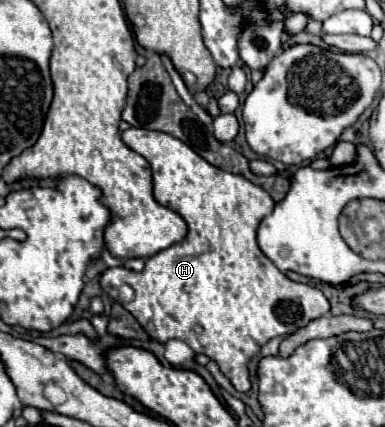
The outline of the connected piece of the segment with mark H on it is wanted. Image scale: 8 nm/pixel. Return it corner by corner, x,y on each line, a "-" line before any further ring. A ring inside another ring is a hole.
129,128
123,132
123,142
151,164
155,200
161,206
181,214
189,226
189,232
181,242
149,256
141,272
133,272
127,268
105,270
101,276
101,288
113,300
119,300
117,288
129,284
135,292
135,298
121,304
137,318
137,322
151,338
159,342
167,342
173,338
187,342
195,354
205,354
215,360
221,372
239,392
247,392
251,388
247,368
249,360
255,358
271,338
291,334
303,328
309,320
327,314
329,302
319,288
289,280
257,246
257,226
275,206
269,192
239,174
231,174
211,166
193,148
171,134
145,128

